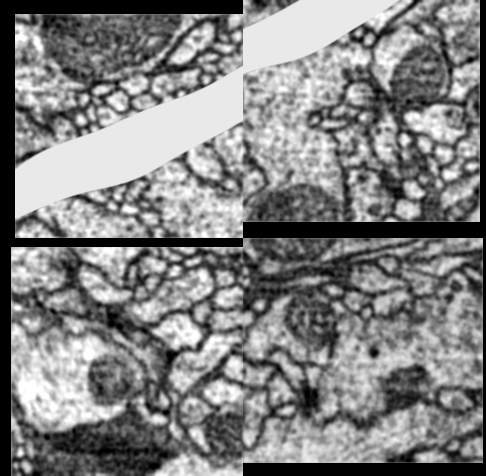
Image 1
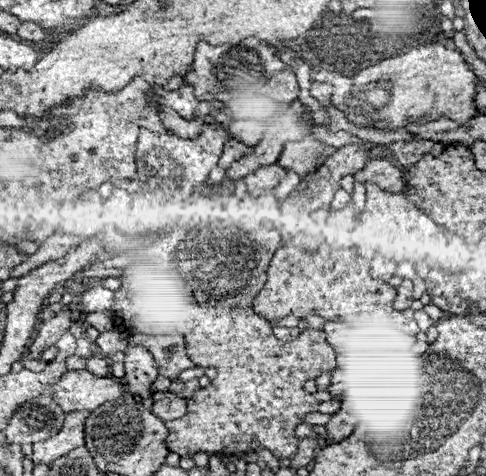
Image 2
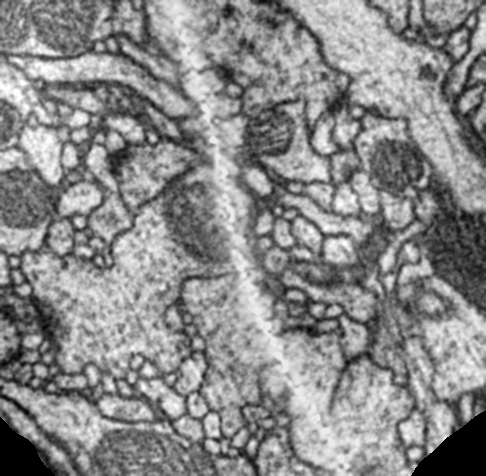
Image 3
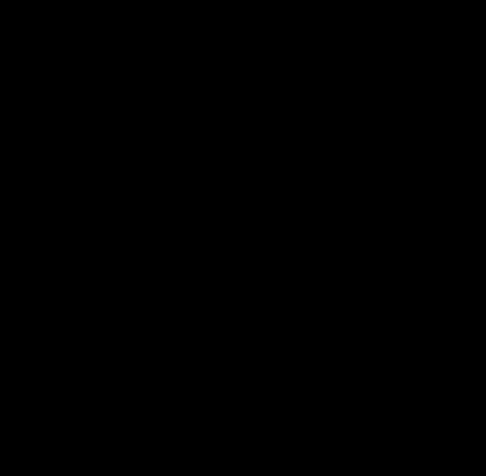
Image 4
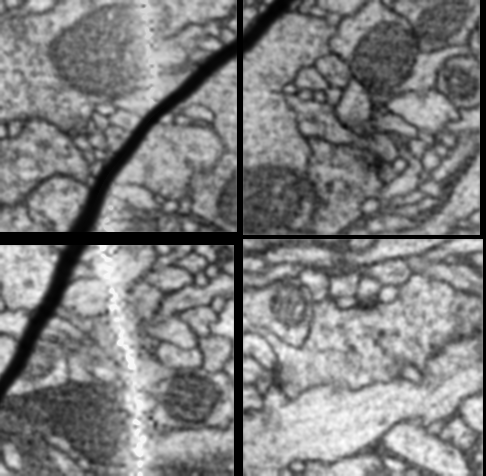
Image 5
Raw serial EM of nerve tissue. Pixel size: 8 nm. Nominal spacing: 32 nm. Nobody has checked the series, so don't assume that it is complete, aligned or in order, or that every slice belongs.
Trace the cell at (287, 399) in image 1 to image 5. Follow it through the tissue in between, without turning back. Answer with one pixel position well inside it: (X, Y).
(249, 370)

